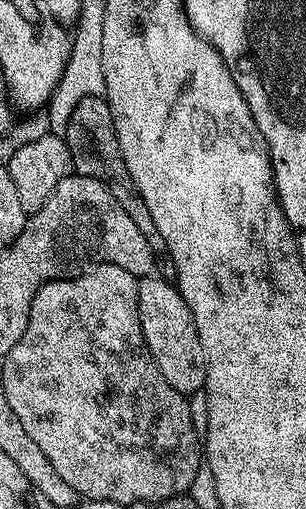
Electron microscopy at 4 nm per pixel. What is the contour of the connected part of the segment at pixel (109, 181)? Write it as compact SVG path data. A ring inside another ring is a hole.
M103 96L82 99L74 108L74 113L62 136L70 151L75 176L89 177L106 186L110 195L114 195L114 199L122 207L122 211L126 211L126 215L130 215L130 219L134 219L138 231L142 231L150 248L154 251L159 250L163 246L164 240L158 227L154 227L154 219L150 215L146 203L141 199L140 192L136 190L136 184L133 183L130 171L122 159L122 147L118 143L118 135L114 131L114 119L107 100Z

